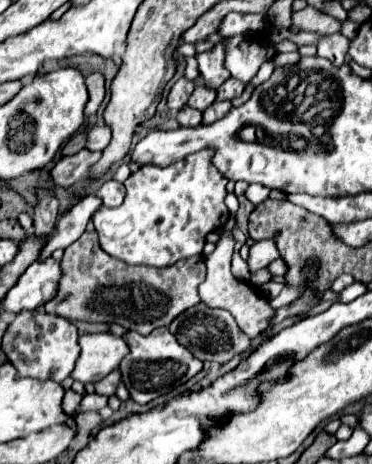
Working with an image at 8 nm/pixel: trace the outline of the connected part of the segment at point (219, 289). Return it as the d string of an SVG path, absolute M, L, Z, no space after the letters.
M230 218L230 220L222 226L224 236L222 236L220 242L216 244L214 252L204 258L208 272L206 272L206 280L204 280L204 282L200 284L200 288L198 288L198 294L200 294L202 302L206 302L208 306L228 310L228 312L234 316L234 320L238 322L240 330L242 330L248 338L256 338L260 332L264 332L264 330L270 326L270 320L272 320L272 316L274 316L274 308L268 304L268 300L266 300L252 284L240 282L240 280L236 280L236 278L232 276L232 272L230 272L230 260L232 260L232 252L234 252L234 244L236 244L236 240L234 240L234 236L232 236L232 230L234 230L234 228L236 228L236 220Z

